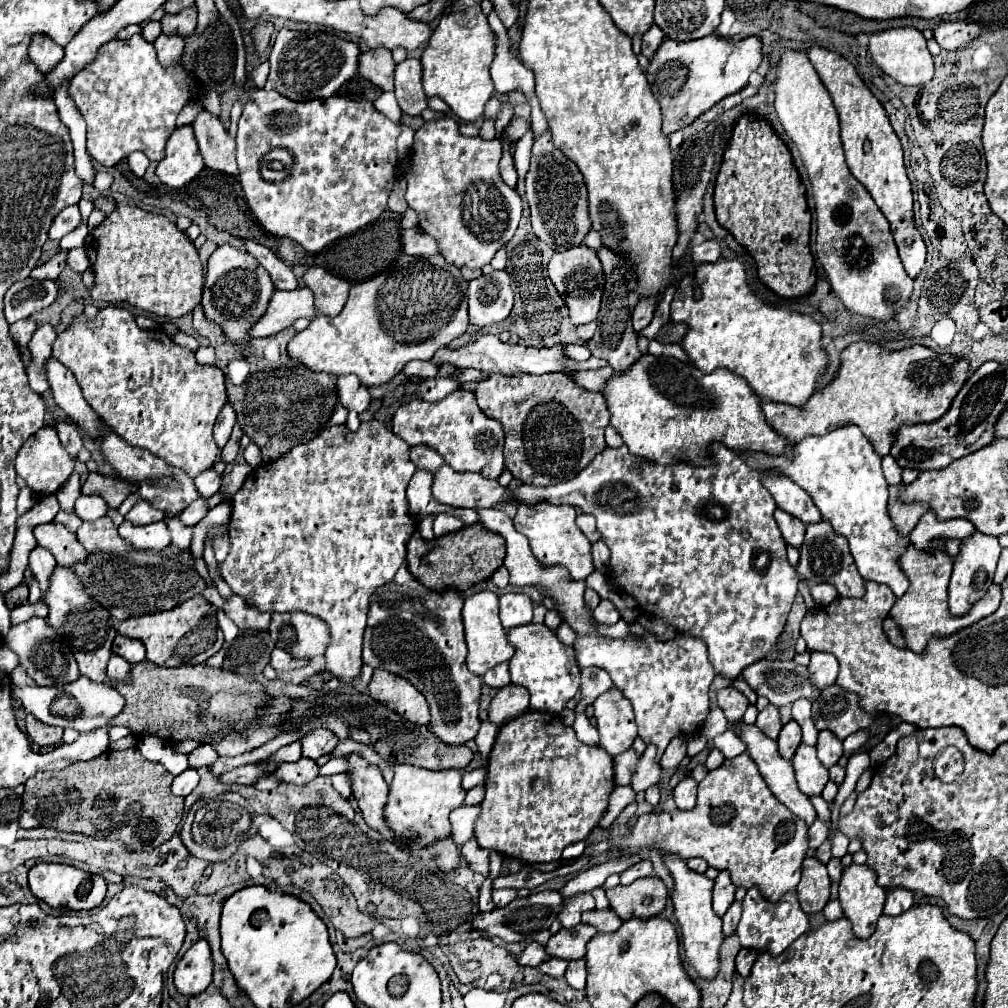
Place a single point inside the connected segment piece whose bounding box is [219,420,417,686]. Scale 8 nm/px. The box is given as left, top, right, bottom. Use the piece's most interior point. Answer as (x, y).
(319, 530)

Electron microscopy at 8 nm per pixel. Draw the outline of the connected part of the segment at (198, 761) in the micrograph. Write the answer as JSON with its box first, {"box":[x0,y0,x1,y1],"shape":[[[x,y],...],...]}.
{"box":[189,744,217,770],"shape":[[[203,744],[189,754],[189,766],[197,768],[197,770],[199,768],[209,768],[215,760],[217,760],[217,754],[213,752],[211,744]]]}

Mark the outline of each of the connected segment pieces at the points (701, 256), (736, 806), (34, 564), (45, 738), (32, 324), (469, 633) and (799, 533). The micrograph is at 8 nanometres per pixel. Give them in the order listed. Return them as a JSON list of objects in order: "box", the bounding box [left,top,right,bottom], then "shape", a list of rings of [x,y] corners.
[{"box":[691,240,721,264],"shape":[[[705,240],[699,246],[691,248],[691,258],[695,264],[705,264],[705,262],[717,262],[721,258],[721,248],[717,240]]]},{"box":[609,752,809,902],"shape":[[[747,752],[739,754],[731,760],[725,760],[719,768],[707,772],[707,776],[699,782],[697,806],[693,810],[643,814],[633,828],[629,826],[631,816],[633,816],[633,804],[629,804],[619,814],[619,818],[615,820],[615,824],[611,828],[611,836],[609,836],[613,842],[613,848],[609,850],[611,860],[621,858],[621,856],[639,854],[639,850],[643,850],[643,848],[657,850],[657,852],[673,852],[673,854],[679,854],[683,860],[699,856],[699,858],[705,858],[711,868],[729,870],[731,880],[737,888],[749,890],[749,888],[757,886],[759,892],[769,902],[779,902],[783,894],[795,890],[799,884],[801,862],[805,860],[805,854],[809,850],[807,824],[801,818],[797,818],[795,814],[791,814],[791,810],[775,798],[775,794],[769,790],[759,768],[753,764],[753,760],[751,760],[751,756],[747,756]]]},{"box":[29,546,55,592],"shape":[[[37,546],[31,554],[29,554],[29,566],[35,574],[35,578],[39,580],[39,588],[41,592],[47,592],[47,580],[51,578],[51,572],[55,570],[55,558],[51,556],[51,552],[47,552],[45,548]]]},{"box":[25,716,61,747],"shape":[[[27,716],[25,720],[27,726],[27,736],[40,747],[59,744],[61,740],[61,728],[55,726],[45,726],[41,722],[37,722],[33,716]]]},{"box":[9,318,37,346],"shape":[[[25,318],[25,320],[19,320],[15,324],[11,324],[9,332],[13,336],[13,340],[19,344],[19,346],[27,346],[29,344],[29,338],[33,336],[37,328],[37,322],[33,318]]]},{"box":[463,590,515,676],"shape":[[[483,590],[477,592],[469,598],[465,598],[465,606],[463,606],[463,624],[465,624],[465,640],[467,640],[467,668],[473,674],[483,676],[487,670],[491,670],[493,666],[501,664],[501,662],[509,662],[511,656],[515,654],[515,648],[507,642],[507,632],[499,622],[499,598],[495,592]]]},{"box":[775,508,805,548],"shape":[[[779,508],[775,510],[775,520],[777,520],[777,526],[783,534],[783,540],[795,548],[801,548],[803,540],[805,540],[805,526],[801,520],[789,516],[787,512],[781,512]]]}]

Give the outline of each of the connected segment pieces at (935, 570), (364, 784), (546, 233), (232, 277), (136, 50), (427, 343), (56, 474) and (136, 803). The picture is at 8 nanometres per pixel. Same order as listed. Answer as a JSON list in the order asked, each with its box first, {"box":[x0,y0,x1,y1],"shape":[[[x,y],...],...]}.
[{"box":[891,542,1001,652],"shape":[[[939,542],[935,544],[935,552],[919,552],[913,548],[913,544],[901,554],[901,568],[907,574],[911,586],[907,590],[907,594],[903,598],[899,598],[891,610],[891,618],[901,626],[903,636],[907,640],[907,648],[911,648],[913,652],[923,652],[923,648],[927,648],[931,638],[947,638],[955,632],[959,632],[963,626],[971,626],[977,620],[993,614],[999,608],[1001,602],[1001,586],[993,584],[987,594],[983,596],[983,600],[979,600],[971,612],[967,612],[967,616],[951,616],[949,608],[947,608],[948,584],[950,576],[944,572],[950,572],[953,568],[953,558],[945,554],[945,546],[941,546]]]},{"box":[345,752,395,840],"shape":[[[355,752],[349,754],[345,760],[347,760],[347,778],[351,782],[353,796],[359,804],[365,822],[379,834],[383,834],[387,840],[395,840],[393,830],[387,826],[383,818],[389,786],[385,784],[381,770],[377,768],[377,764],[365,760],[361,754]]]},{"box":[527,132,591,252],"shape":[[[543,132],[535,138],[531,150],[531,166],[527,172],[527,202],[531,208],[533,232],[555,252],[563,252],[575,244],[581,244],[591,230],[591,218],[587,212],[587,188],[583,176],[579,168],[553,146],[551,132]]]},{"box":[203,244,275,348],"shape":[[[223,244],[209,256],[207,278],[203,286],[203,310],[211,322],[223,328],[225,336],[229,336],[239,348],[245,348],[245,342],[249,340],[247,332],[267,310],[273,290],[275,286],[269,274],[249,252],[237,250],[231,244]]]},{"box":[69,34,201,168],"shape":[[[133,34],[127,40],[111,40],[103,44],[99,56],[95,56],[95,60],[87,64],[87,68],[83,68],[79,76],[73,78],[69,92],[87,122],[87,152],[101,166],[113,168],[117,162],[137,150],[155,162],[163,160],[167,136],[171,136],[171,130],[177,128],[175,118],[189,100],[201,96],[201,84],[189,70],[183,68],[181,62],[173,64],[171,68],[163,68],[157,62],[155,46],[147,42],[141,34]]]},{"box":[287,254,467,386],"shape":[[[401,254],[383,274],[353,284],[339,316],[317,316],[309,328],[297,332],[287,352],[313,372],[357,374],[363,384],[381,386],[407,362],[431,360],[439,348],[465,334],[467,326],[467,280],[459,268],[445,262],[441,254]]]},{"box":[15,426,77,496],"shape":[[[43,426],[19,450],[15,468],[17,468],[17,474],[27,482],[29,488],[33,488],[37,494],[47,496],[47,494],[55,494],[63,486],[63,482],[73,474],[75,464],[77,464],[77,458],[65,452],[65,448],[59,442],[59,436],[57,436],[55,428],[53,426]]]},{"box":[19,748,183,848],"shape":[[[137,748],[109,750],[95,760],[29,778],[19,824],[23,828],[45,826],[79,832],[99,840],[121,840],[133,848],[157,848],[175,834],[183,818],[183,798],[171,792],[171,782],[173,774],[143,758]]]}]

